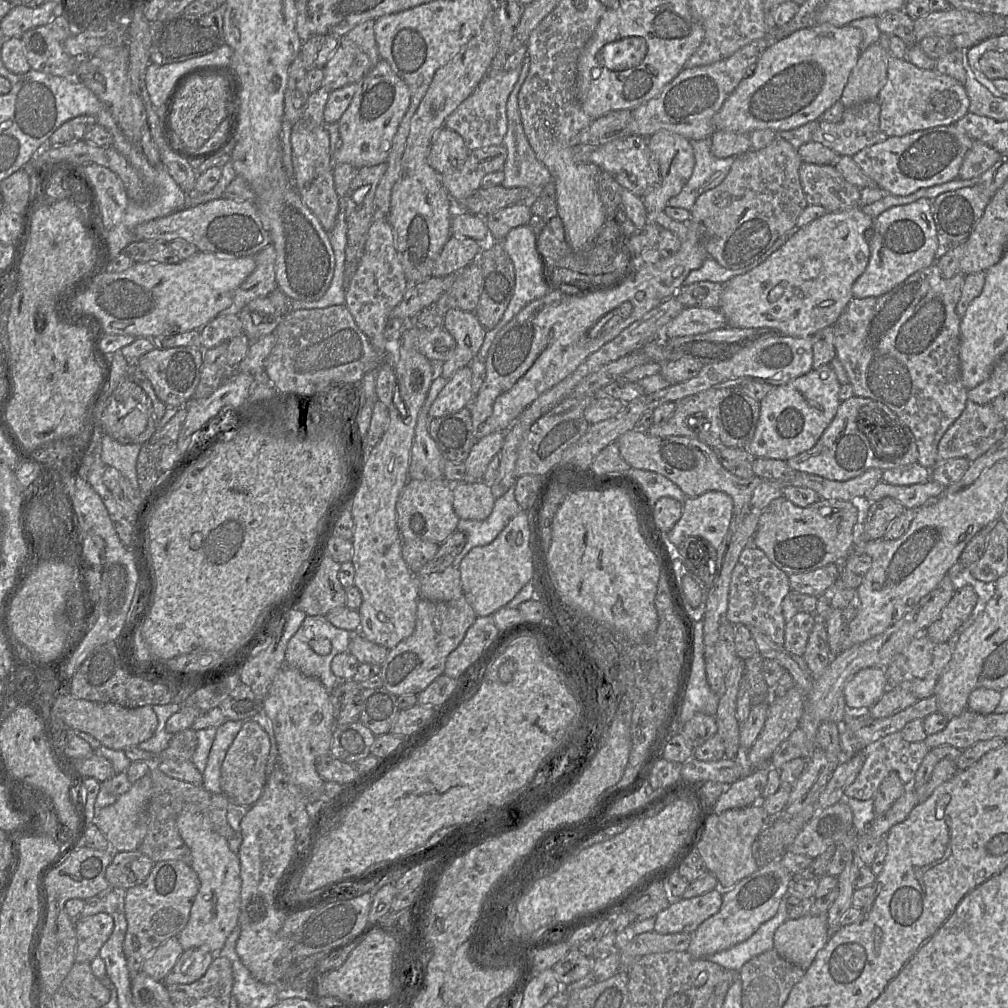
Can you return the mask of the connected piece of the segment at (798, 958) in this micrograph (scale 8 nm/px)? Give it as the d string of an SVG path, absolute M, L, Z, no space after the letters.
M827 915L788 919L776 929L773 949L785 960L806 970L829 937Z

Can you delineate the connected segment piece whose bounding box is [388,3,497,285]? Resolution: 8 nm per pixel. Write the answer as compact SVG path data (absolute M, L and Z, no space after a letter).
M495 3L492 12L490 12L487 17L485 18L482 27L480 31L466 44L464 45L461 50L444 66L440 67L434 74L434 77L429 85L429 88L423 97L422 101L419 104L419 107L415 114L413 115L411 119L410 124L410 131L406 142L406 147L404 150L404 154L402 157L402 164L401 164L401 172L400 176L397 179L396 183L394 184L394 187L392 188L392 194L391 194L391 201L390 201L390 212L388 214L388 221L392 227L393 232L393 238L394 238L394 244L395 248L399 257L399 260L402 264L405 277L409 283L411 284L417 284L426 281L428 278L432 276L432 271L435 266L435 263L437 259L439 258L441 251L448 241L449 237L451 236L451 218L454 214L454 207L452 203L452 199L448 192L446 191L445 187L442 184L441 181L441 174L436 172L429 164L428 164L428 155L430 152L430 147L432 140L435 136L435 134L444 126L446 118L469 96L472 94L472 92L475 90L475 88L479 85L479 83L483 80L483 78L488 74L488 71L490 69L492 60L496 54L497 51L497 38L496 38L496 28L494 24L494 17L496 14L495 10Z

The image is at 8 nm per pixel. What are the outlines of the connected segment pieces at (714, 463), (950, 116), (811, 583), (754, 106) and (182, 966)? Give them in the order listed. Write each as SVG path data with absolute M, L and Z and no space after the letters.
M632 429L622 434L616 443L621 457L631 468L653 471L675 483L687 497L698 497L707 491L721 491L733 500L733 514L738 515L749 502L753 490L764 480L735 476L725 469L713 449L705 443L685 436L651 436L646 431Z
M882 34L878 43L887 53L887 81L877 100L881 107L880 129L888 137L954 124L969 112L970 100L964 85L935 69L921 69L905 58L893 56L889 48L889 35Z
M830 563L810 572L788 575L791 591L818 598L840 574L839 563Z
M822 23L799 29L769 45L750 73L739 82L714 115L715 130L739 134L750 134L759 129L785 131L798 128L810 121L820 120L824 111L840 100L849 75L861 54L862 40L863 33L859 28L850 25L836 27Z
M191 948L183 951L172 970L165 977L165 986L190 984L199 980L209 968L215 954L208 948Z

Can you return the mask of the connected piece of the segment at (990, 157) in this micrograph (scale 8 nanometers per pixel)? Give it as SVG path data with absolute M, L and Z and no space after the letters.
M974 140L972 147L966 153L959 169L958 178L969 180L980 176L992 167L1001 154L992 147Z

